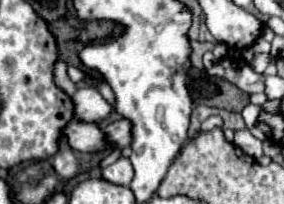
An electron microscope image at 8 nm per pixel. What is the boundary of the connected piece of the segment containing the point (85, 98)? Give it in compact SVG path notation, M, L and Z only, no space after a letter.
M81 87L71 99L75 103L75 121L101 123L113 111L95 87Z

